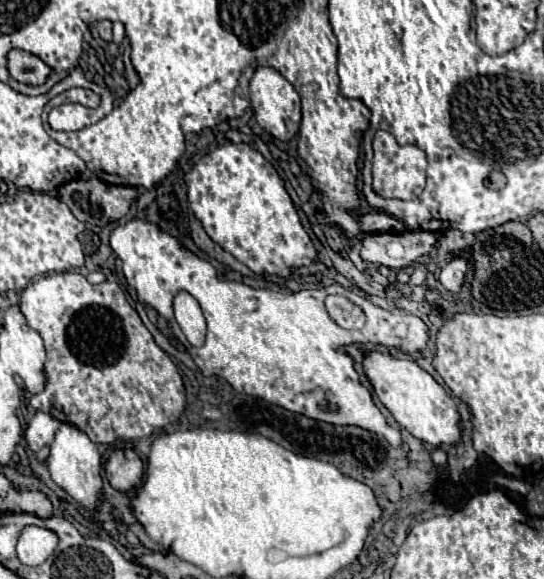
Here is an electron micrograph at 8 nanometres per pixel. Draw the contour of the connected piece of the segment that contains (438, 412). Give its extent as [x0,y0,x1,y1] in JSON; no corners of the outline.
[362,351,460,447]

